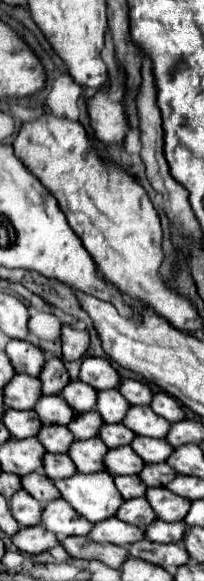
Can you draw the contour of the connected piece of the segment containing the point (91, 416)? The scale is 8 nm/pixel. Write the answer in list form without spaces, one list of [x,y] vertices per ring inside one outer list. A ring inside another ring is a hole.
[[[85,412],[85,414],[77,414],[71,420],[69,430],[75,434],[75,440],[89,440],[99,434],[103,424],[105,422],[101,420],[101,416],[97,412]]]

